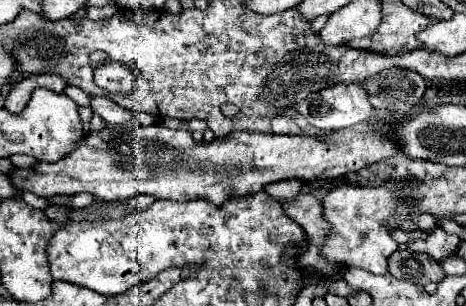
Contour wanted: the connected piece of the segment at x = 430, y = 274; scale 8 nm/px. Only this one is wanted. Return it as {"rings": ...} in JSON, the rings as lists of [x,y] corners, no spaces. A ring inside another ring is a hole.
{"rings":[[[409,249],[395,251],[391,255],[389,271],[397,279],[409,279],[411,283],[421,285],[421,287],[425,287],[427,283],[439,283],[447,277],[441,261],[429,257],[427,253],[409,251]]]}

